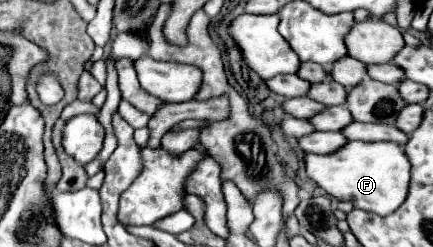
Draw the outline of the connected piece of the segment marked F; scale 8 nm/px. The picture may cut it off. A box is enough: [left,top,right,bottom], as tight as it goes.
[304,141,410,215]

